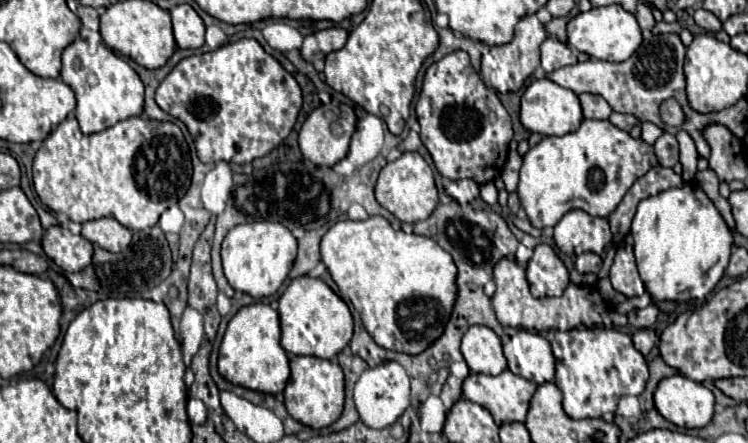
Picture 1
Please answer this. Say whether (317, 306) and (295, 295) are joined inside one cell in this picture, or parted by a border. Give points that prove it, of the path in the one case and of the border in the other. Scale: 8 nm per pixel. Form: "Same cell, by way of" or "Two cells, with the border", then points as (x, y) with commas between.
Same cell, by way of (306, 300)

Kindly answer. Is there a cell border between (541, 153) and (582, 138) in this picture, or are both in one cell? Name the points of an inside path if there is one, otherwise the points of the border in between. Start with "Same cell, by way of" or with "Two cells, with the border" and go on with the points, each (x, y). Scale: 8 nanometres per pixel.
Same cell, by way of (542, 151), (549, 158), (568, 167), (575, 148)

